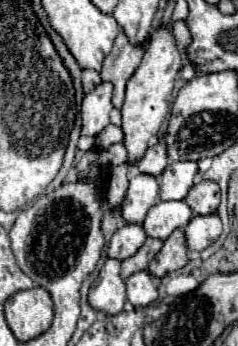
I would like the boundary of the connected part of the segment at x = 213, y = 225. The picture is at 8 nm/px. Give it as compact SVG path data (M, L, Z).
M216 214L208 216L194 216L188 226L184 228L186 234L186 244L190 252L202 252L206 250L212 242L218 240L222 234L222 222Z

